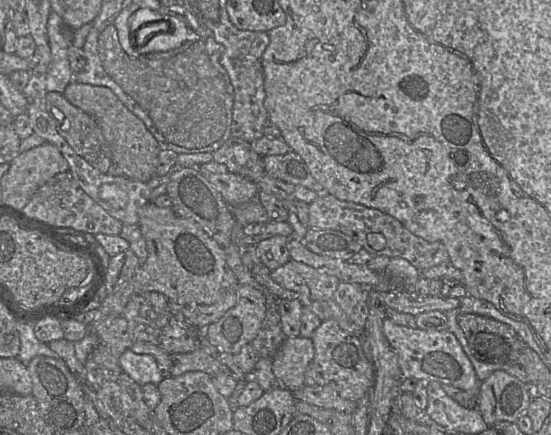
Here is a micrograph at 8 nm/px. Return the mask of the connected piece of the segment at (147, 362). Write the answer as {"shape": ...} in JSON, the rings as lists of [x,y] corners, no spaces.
{"shape":[[[127,349],[120,356],[119,364],[124,372],[141,386],[147,383],[158,385],[164,378],[155,358],[149,354],[136,354]]]}

